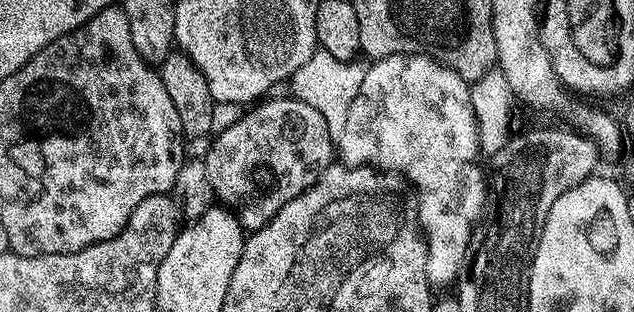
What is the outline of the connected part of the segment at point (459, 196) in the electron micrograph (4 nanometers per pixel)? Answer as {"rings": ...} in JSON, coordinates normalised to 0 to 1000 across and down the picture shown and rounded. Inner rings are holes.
{"rings":[[[620,173],[599,192],[579,205],[576,263],[569,263],[569,288],[563,288],[563,314],[557,314],[557,340],[550,340],[550,369],[544,388],[544,417],[532,452],[532,500],[539,522],[550,538],[571,538],[590,532],[612,558],[628,558],[640,577],[658,631],[658,715],[664,734],[664,753],[674,772],[674,897],[688,926],[699,923],[703,910],[716,913],[724,891],[724,869],[730,862],[730,830],[737,811],[737,792],[743,782],[743,760],[752,740],[752,721],[765,689],[768,647],[770,580],[765,574],[765,538],[756,529],[759,510],[756,458],[756,385],[748,365],[743,324],[743,269],[730,256],[724,231],[718,231],[707,205],[683,189],[681,179],[666,173]]]}

